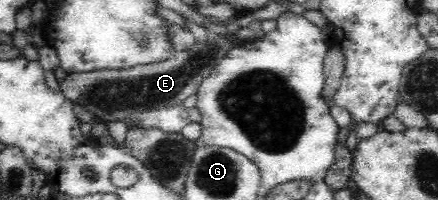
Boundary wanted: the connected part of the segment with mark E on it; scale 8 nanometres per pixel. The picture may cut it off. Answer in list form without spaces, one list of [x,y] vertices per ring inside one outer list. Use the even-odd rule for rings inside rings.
[[[208,31],[205,43],[197,41],[192,48],[177,51],[170,58],[130,68],[69,73],[58,86],[65,98],[73,104],[85,107],[97,119],[107,123],[123,121],[125,117],[135,112],[167,111],[173,105],[182,103],[189,95],[196,93],[203,78],[211,73],[211,65],[217,65],[217,61],[225,57],[228,51],[244,44],[239,38],[228,41],[226,35],[217,35]]]

